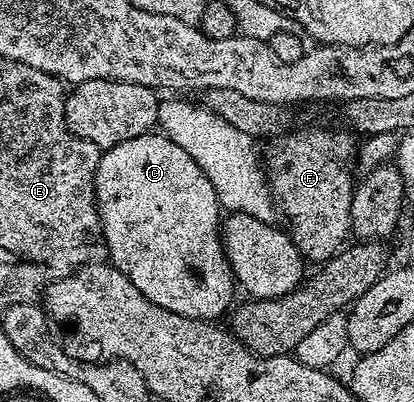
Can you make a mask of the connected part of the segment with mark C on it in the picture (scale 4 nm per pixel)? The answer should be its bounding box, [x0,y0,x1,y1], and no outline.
[95,132,235,320]

